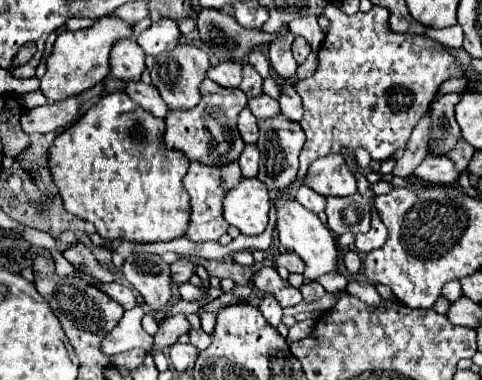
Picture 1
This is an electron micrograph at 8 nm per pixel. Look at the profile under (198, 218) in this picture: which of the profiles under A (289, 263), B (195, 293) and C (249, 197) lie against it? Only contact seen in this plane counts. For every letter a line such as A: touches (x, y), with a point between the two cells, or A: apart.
A: apart
B: apart
C: touches (224, 199)

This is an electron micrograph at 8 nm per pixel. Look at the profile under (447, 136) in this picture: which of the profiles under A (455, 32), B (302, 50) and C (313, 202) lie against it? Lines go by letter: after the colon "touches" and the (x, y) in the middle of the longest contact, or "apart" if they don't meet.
A: apart
B: apart
C: apart

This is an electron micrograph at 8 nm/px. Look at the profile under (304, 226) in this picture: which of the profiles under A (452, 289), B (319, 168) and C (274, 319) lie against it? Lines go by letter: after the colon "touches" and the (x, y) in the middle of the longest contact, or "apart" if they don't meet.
A: apart
B: apart
C: apart

